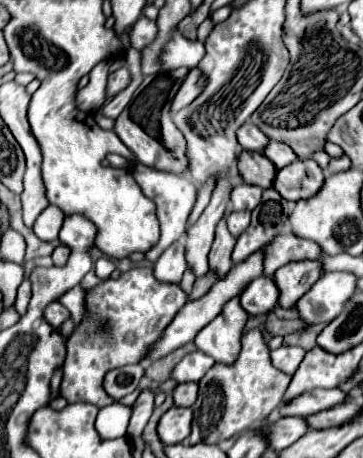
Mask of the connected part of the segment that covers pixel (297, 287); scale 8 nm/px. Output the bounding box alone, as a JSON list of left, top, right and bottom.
[274,260,324,308]

